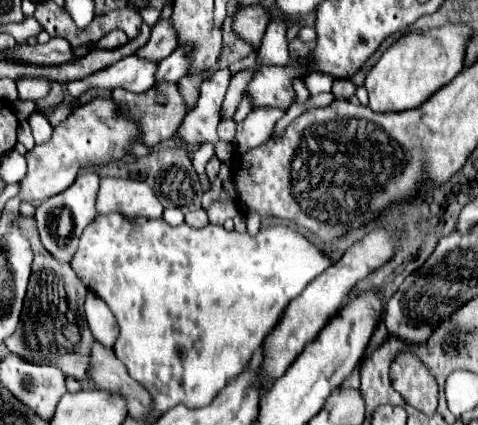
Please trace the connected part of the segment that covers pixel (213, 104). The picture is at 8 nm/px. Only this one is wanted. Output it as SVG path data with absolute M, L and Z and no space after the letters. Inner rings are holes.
M218 69L212 75L208 75L200 87L200 99L196 107L186 115L182 127L178 129L180 137L186 139L186 143L190 145L204 141L212 143L220 161L228 161L234 153L234 145L222 141L216 133L220 121L220 105L226 95L230 79L230 69Z

